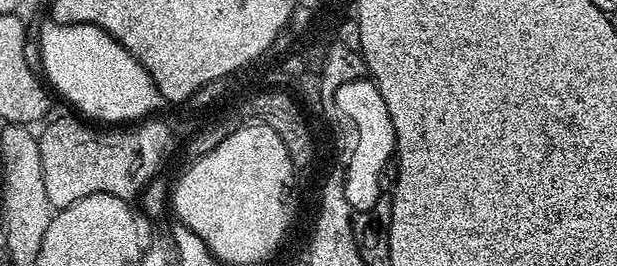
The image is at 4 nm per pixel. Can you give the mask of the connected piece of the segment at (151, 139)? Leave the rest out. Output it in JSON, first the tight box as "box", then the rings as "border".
{"box":[38,118,169,209],"border":[[[82,118],[77,119],[55,119],[47,128],[44,129],[43,135],[38,136],[39,148],[41,149],[41,173],[45,177],[45,193],[49,193],[49,201],[52,208],[62,209],[73,205],[77,201],[81,201],[81,197],[89,197],[90,195],[96,195],[97,193],[109,193],[113,197],[121,197],[128,201],[134,200],[143,191],[148,183],[156,178],[157,172],[155,171],[159,167],[159,162],[163,159],[163,154],[167,151],[167,143],[169,144],[169,128],[163,123],[147,123],[151,121],[139,121],[134,125],[124,126],[124,131],[94,131],[91,127],[86,127]]]}

